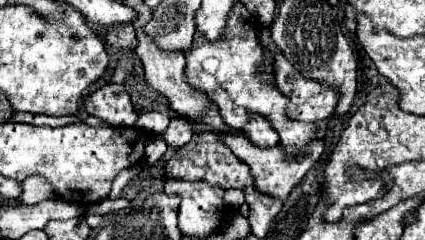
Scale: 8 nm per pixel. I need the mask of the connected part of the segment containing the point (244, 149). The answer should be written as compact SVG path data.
M222 133L223 143L228 146L234 154L243 161L248 163L250 167L250 173L254 177L254 183L256 183L256 191L258 193L264 193L264 195L270 195L270 197L276 197L280 201L286 201L288 195L292 193L292 189L298 185L298 181L306 175L306 171L320 159L322 151L324 151L324 143L322 141L314 141L312 145L308 145L306 151L302 151L300 155L302 157L294 157L292 161L286 161L286 155L282 153L284 149L278 145L274 149L260 149L245 137L240 135L232 135L230 133Z

